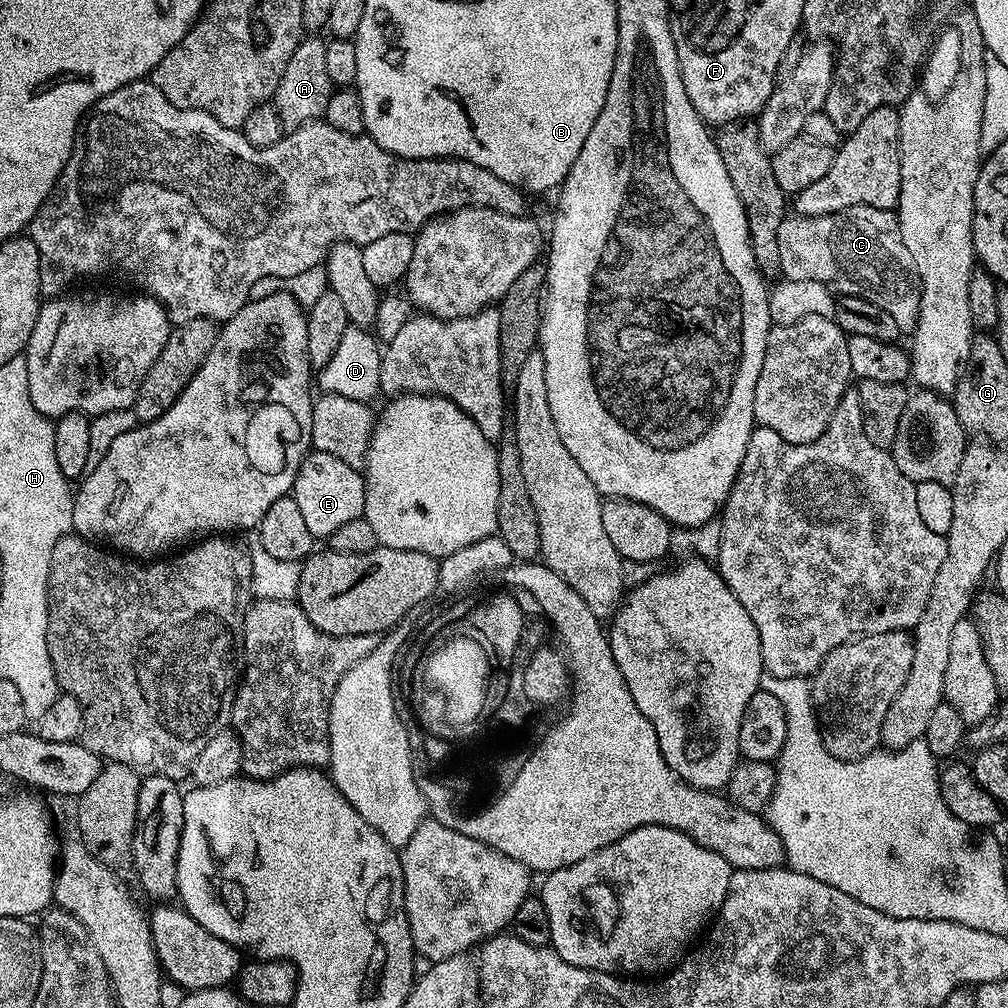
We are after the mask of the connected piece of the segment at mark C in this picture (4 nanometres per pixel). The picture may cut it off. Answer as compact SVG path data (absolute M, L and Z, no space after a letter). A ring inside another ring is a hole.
M850 206L846 210L821 216L788 214L778 227L777 234L783 279L822 282L822 286L829 288L837 297L866 298L866 302L882 306L882 310L886 310L886 314L890 314L890 318L898 322L901 333L911 333L916 326L920 309L920 281L915 262L898 238L899 228L900 220L891 208Z

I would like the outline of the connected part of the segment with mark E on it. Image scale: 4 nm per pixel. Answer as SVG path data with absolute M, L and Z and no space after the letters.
M309 451L300 464L290 495L298 502L298 510L314 538L327 538L346 522L354 522L364 515L366 490L361 469L351 468L342 458L334 458L334 454Z

